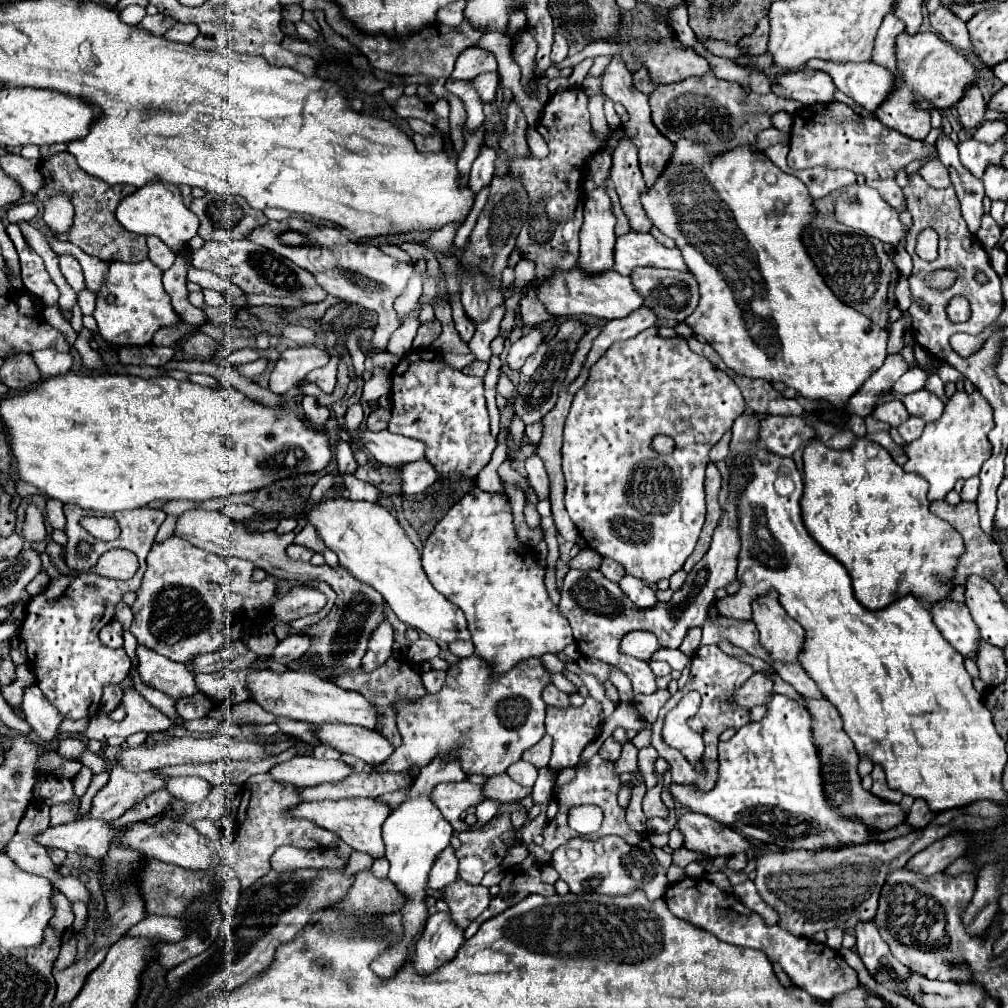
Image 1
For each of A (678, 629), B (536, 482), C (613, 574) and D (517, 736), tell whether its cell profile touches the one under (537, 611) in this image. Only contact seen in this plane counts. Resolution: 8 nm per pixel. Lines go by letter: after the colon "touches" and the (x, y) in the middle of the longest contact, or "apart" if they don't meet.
A: touches (568, 623)
B: apart
C: apart
D: touches (503, 673)

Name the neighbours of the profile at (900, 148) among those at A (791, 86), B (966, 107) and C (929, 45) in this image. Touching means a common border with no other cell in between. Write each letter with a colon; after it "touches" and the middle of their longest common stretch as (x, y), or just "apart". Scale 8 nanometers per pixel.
A: touches (820, 102)
B: apart
C: touches (898, 131)

